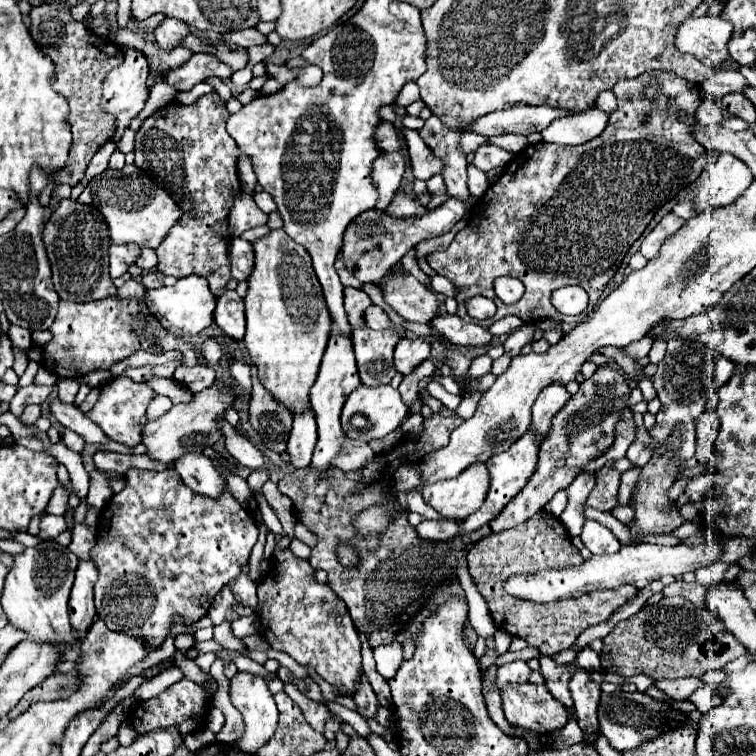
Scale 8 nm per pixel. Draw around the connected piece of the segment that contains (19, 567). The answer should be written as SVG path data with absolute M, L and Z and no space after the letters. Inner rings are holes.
M45 541L43 549L27 549L25 553L15 555L15 565L5 579L5 589L1 597L7 621L25 631L27 639L59 647L59 655L63 655L59 663L75 661L75 655L79 655L79 643L71 643L67 609L77 563L77 557L67 547L61 547L53 541Z

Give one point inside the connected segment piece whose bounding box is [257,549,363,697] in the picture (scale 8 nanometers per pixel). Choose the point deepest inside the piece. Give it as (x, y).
(301, 617)

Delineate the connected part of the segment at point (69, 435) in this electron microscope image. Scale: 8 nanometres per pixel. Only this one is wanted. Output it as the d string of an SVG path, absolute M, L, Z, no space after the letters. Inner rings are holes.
M65 429L65 431L63 431L63 435L61 435L61 443L63 443L67 449L75 451L75 453L83 451L83 445L85 445L83 437L79 437L79 435L77 435L75 431L71 431L71 429Z

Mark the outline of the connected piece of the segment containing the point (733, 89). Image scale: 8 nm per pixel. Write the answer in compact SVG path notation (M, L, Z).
M721 69L721 71L715 71L705 83L703 83L703 89L705 93L721 99L723 95L727 93L741 93L743 87L747 87L747 81L745 77L739 73L739 71L733 71L733 69Z

